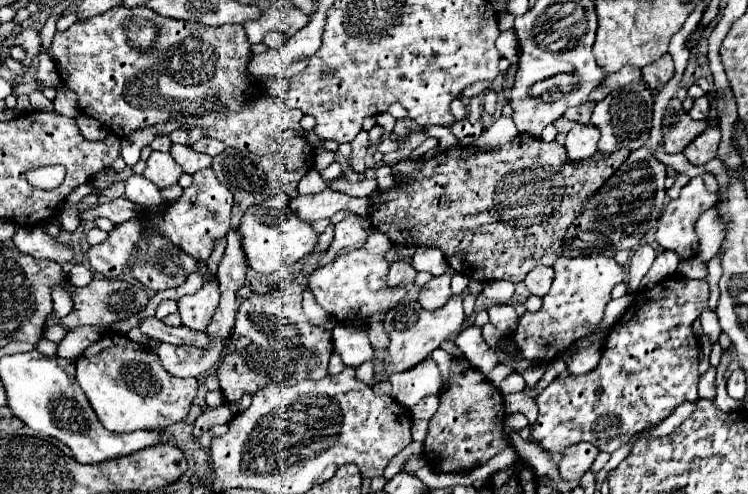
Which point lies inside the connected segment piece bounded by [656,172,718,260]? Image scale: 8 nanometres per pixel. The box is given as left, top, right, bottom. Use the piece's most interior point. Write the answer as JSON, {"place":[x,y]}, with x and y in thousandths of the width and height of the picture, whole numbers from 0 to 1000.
{"place":[902,468]}

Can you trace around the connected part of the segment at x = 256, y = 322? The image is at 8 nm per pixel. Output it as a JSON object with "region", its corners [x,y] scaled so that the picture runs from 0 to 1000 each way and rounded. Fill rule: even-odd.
{"region":[[[396,567],[377,571],[356,595],[329,603],[316,640],[316,656],[302,700],[297,745],[291,745],[294,789],[305,818],[324,798],[340,798],[358,773],[398,773],[406,765],[428,769],[436,761],[444,721],[444,676],[417,660],[404,636],[404,579]]]}

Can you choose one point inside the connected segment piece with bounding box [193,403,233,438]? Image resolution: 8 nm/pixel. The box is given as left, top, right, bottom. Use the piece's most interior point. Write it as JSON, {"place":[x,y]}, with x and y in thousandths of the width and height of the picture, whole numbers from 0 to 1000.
{"place":[281,844]}

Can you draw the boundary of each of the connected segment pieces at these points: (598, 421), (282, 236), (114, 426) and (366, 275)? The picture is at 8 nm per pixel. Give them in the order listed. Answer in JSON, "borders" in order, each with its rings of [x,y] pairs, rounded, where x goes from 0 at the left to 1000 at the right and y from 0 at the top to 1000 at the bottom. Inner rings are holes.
{"borders":[[[[898,559],[898,563],[890,563],[888,571],[877,575],[874,583],[869,587],[858,587],[850,595],[848,611],[842,615],[842,623],[834,632],[834,640],[816,664],[816,676],[810,680],[807,688],[807,700],[805,700],[805,729],[802,737],[789,753],[789,757],[781,757],[781,761],[757,761],[754,769],[741,769],[735,781],[727,785],[725,798],[717,802],[717,814],[719,814],[719,850],[714,858],[714,870],[711,870],[711,887],[727,907],[727,911],[735,911],[735,915],[757,915],[759,903],[775,895],[775,891],[783,891],[783,895],[791,895],[802,915],[821,915],[826,911],[829,903],[840,899],[842,883],[848,883],[850,874],[861,870],[866,858],[880,858],[882,850],[888,850],[893,838],[901,834],[901,826],[906,818],[912,818],[914,810],[922,810],[922,814],[930,814],[933,810],[933,684],[928,680],[925,672],[925,652],[936,640],[936,623],[941,623],[941,615],[947,611],[947,575],[941,567],[920,567],[914,559]],[[797,785],[805,785],[807,798],[797,798]]],[[[366,393],[358,405],[332,421],[318,457],[324,474],[324,498],[332,522],[332,538],[348,555],[369,551],[380,538],[398,530],[404,518],[414,514],[425,490],[425,474],[420,470],[414,449],[401,445],[393,429],[382,437],[382,393]]],[[[150,668],[139,672],[134,688],[123,692],[102,725],[102,773],[112,789],[131,850],[150,874],[179,874],[187,866],[217,870],[251,838],[265,789],[262,765],[233,765],[217,745],[201,704]]],[[[500,466],[481,502],[455,514],[447,530],[436,534],[433,543],[420,547],[412,567],[412,579],[414,579],[422,611],[444,644],[455,648],[457,656],[487,660],[489,676],[495,684],[495,696],[497,696],[500,713],[505,713],[505,717],[511,717],[521,696],[521,684],[513,668],[513,640],[519,636],[519,628],[524,619],[529,619],[543,599],[540,583],[519,579],[519,571],[516,571],[521,534],[516,530],[513,514],[521,502],[524,502],[524,490],[519,486],[519,478]]]]}

